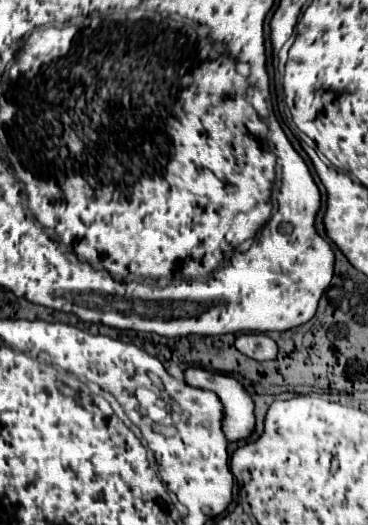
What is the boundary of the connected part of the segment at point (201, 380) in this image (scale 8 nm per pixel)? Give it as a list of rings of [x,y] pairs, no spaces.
[[[190,366],[184,370],[184,378],[190,386],[212,390],[224,402],[224,432],[230,442],[238,442],[248,438],[256,428],[254,418],[254,400],[248,390],[228,374],[210,372],[198,366]]]

